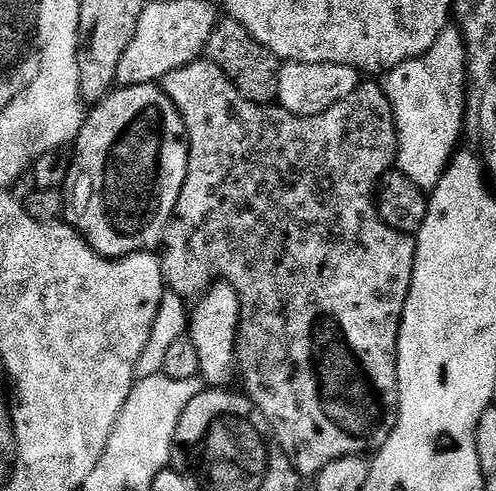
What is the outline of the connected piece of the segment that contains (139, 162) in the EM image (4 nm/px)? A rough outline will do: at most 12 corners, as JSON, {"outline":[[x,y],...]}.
{"outline":[[157,83],[73,141],[77,227],[117,258],[163,243],[190,137]]}

